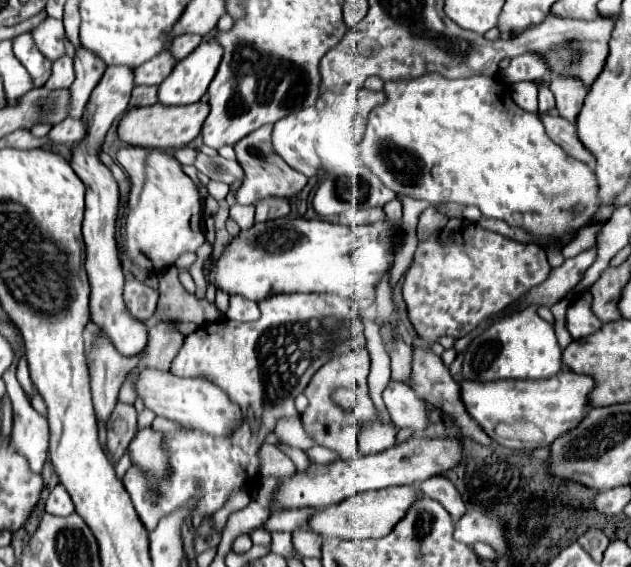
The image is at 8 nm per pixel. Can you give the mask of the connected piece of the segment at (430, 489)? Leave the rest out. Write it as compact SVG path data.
M443 475L429 477L423 483L419 483L419 489L421 489L423 495L439 501L449 511L449 515L453 517L453 521L457 521L459 517L463 517L465 503L459 497L459 491L455 489L455 485L451 485L451 481L447 481L447 477L443 477Z

